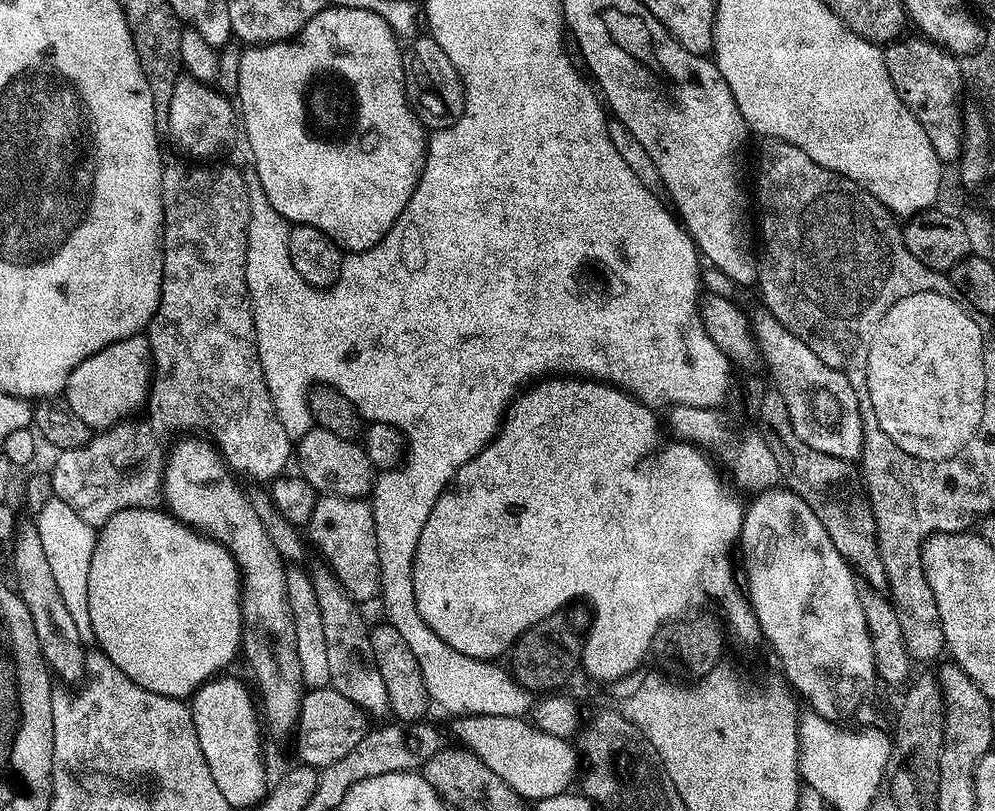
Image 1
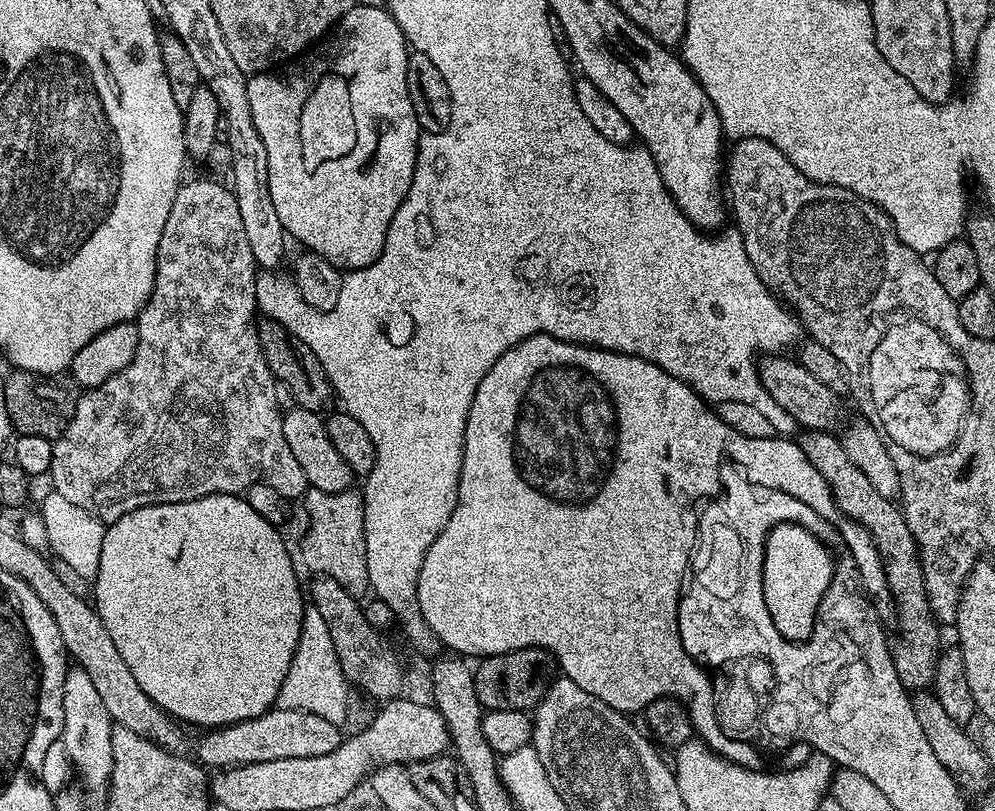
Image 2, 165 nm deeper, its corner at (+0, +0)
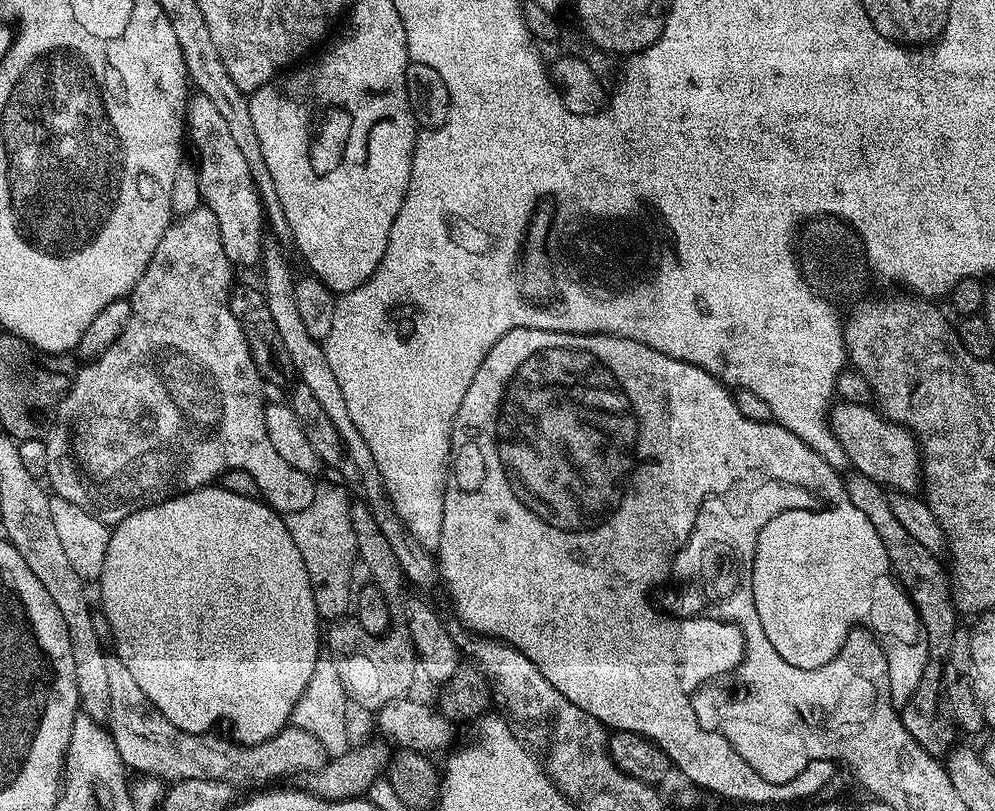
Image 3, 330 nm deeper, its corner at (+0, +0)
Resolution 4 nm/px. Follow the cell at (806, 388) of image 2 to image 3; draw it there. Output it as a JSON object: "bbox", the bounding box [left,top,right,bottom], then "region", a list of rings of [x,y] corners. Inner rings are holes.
{"bbox":[830,402,922,494],"region":[[[840,402],[830,414],[830,423],[838,442],[842,442],[842,456],[853,464],[859,475],[870,478],[885,490],[896,494],[916,494],[922,488],[922,453],[913,433],[888,419],[875,407]]]}

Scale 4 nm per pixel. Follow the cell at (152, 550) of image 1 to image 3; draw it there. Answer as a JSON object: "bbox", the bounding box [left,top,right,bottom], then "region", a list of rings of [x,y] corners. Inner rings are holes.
{"bbox":[98,486,322,744],"region":[[[205,486],[195,488],[193,492],[182,492],[179,496],[172,496],[168,500],[162,501],[154,506],[146,506],[142,510],[138,510],[134,514],[130,514],[125,520],[120,521],[111,529],[112,537],[106,546],[106,562],[102,566],[102,574],[98,581],[100,587],[100,604],[99,607],[104,612],[107,621],[110,624],[110,630],[113,631],[114,656],[122,662],[122,666],[126,666],[126,670],[130,670],[134,682],[138,682],[138,687],[142,689],[142,694],[146,694],[146,698],[152,703],[152,707],[156,711],[161,712],[167,720],[174,726],[178,726],[178,730],[189,732],[195,736],[202,736],[213,731],[219,720],[225,720],[232,727],[230,733],[231,739],[237,744],[261,744],[270,738],[274,738],[274,734],[278,734],[283,728],[289,727],[292,719],[292,711],[298,702],[298,698],[302,698],[302,694],[306,690],[306,686],[310,682],[310,674],[314,674],[316,663],[322,658],[322,621],[320,615],[316,612],[314,606],[314,590],[310,586],[310,574],[306,574],[306,562],[302,562],[302,554],[298,554],[298,546],[294,546],[294,538],[290,538],[290,530],[288,529],[287,519],[283,515],[273,511],[269,505],[257,497],[243,497],[241,494],[232,494],[230,491],[219,486]]]}

